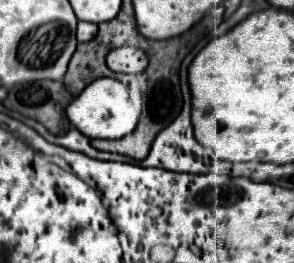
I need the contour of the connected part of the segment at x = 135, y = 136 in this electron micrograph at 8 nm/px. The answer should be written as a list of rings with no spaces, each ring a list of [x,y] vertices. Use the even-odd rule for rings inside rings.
[[[136,128],[132,134],[120,140],[90,140],[90,144],[104,152],[116,152],[134,160],[144,160],[148,156],[152,140],[142,140],[142,130]]]

